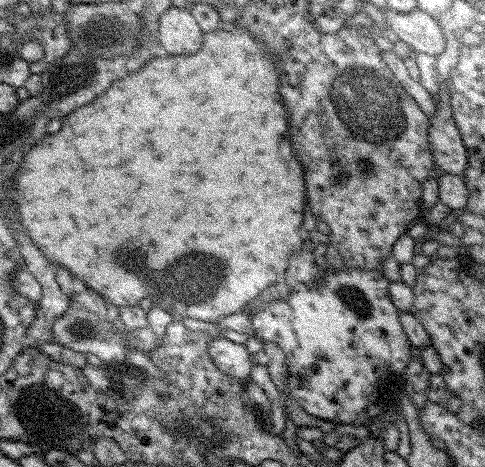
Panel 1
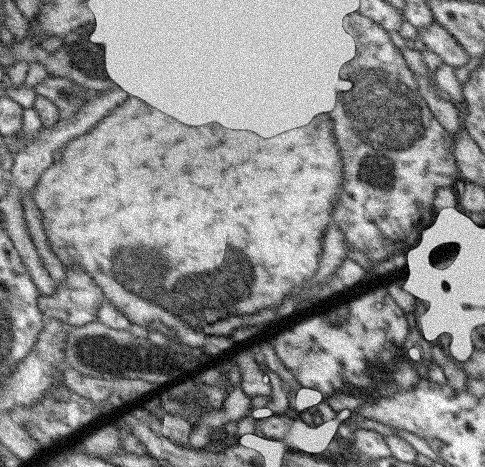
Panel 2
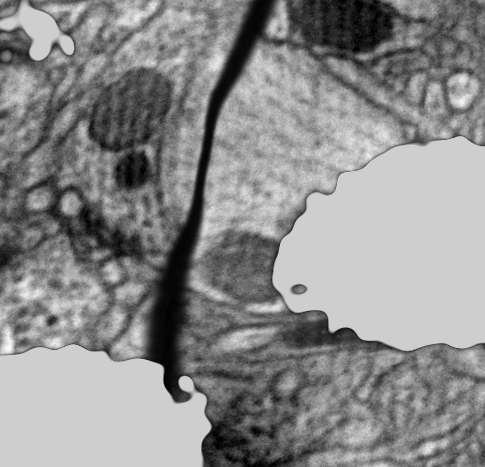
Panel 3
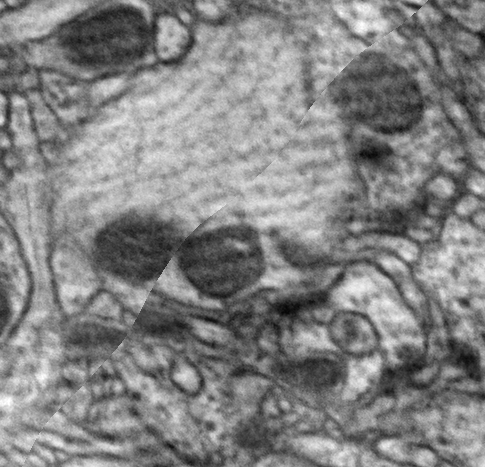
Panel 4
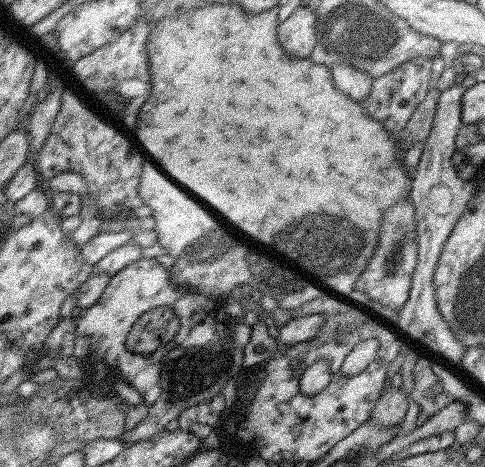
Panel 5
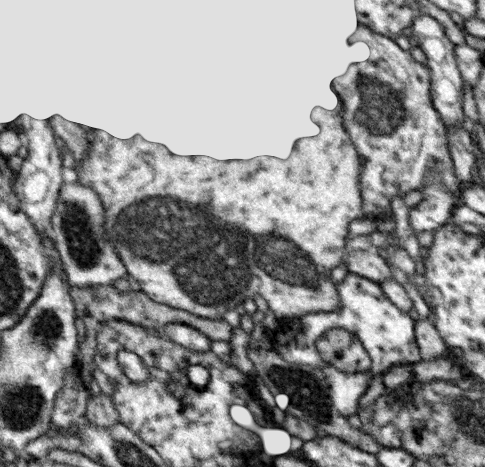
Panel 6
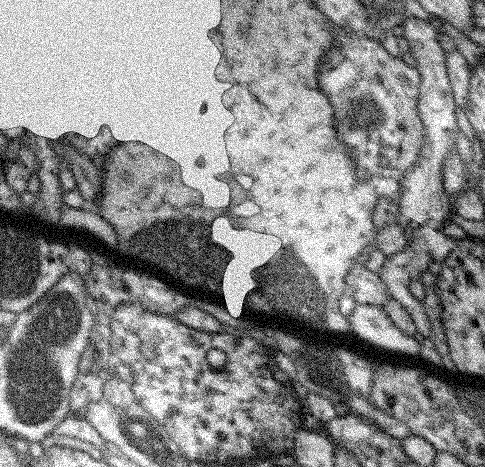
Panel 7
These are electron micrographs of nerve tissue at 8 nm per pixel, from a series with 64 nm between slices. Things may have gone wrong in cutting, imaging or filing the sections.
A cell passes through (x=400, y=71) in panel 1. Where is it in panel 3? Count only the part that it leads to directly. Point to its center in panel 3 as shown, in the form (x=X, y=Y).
(x=60, y=123)

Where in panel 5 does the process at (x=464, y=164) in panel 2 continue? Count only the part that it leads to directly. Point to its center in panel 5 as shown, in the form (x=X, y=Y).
(x=12, y=153)

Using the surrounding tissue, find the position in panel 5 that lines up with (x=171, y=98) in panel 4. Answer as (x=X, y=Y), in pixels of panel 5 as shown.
(x=296, y=96)

